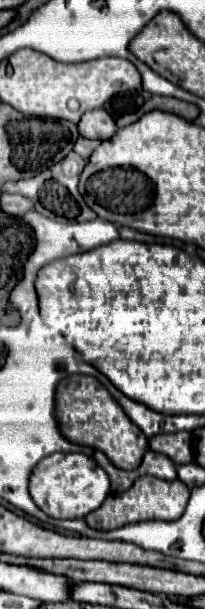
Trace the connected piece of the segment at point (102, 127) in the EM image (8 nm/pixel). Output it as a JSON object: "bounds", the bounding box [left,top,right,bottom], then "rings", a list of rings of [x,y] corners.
{"bounds":[79,108,115,140],"rings":[[[97,108],[97,110],[89,110],[81,116],[79,124],[79,134],[83,138],[99,138],[99,140],[107,140],[113,136],[115,132],[115,122],[113,118],[103,112],[103,108]]]}

